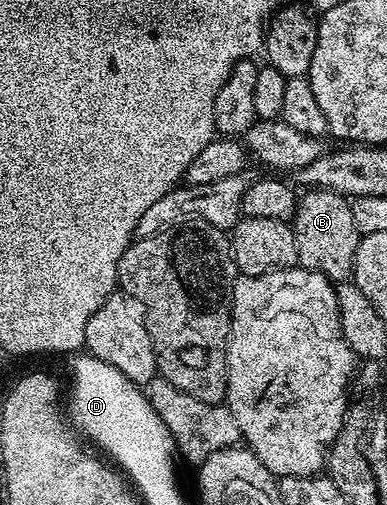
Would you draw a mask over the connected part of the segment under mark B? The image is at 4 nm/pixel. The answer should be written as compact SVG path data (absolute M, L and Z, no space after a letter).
M315 188L299 200L292 218L292 228L298 248L298 265L311 273L322 273L331 282L342 283L354 269L354 256L358 253L360 234L356 219L352 219L350 201L343 194Z

